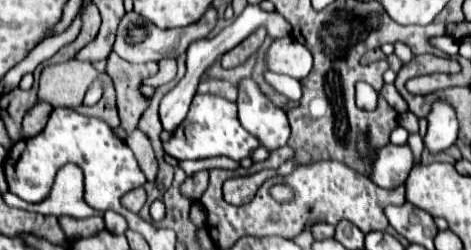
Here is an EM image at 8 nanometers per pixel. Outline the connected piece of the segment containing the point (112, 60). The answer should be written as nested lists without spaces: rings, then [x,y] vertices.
[[[110,52],[106,58],[106,74],[112,78],[118,96],[120,126],[114,132],[124,140],[136,128],[138,118],[150,104],[150,98],[140,92],[142,80],[148,76],[148,68],[144,64],[126,62]]]

